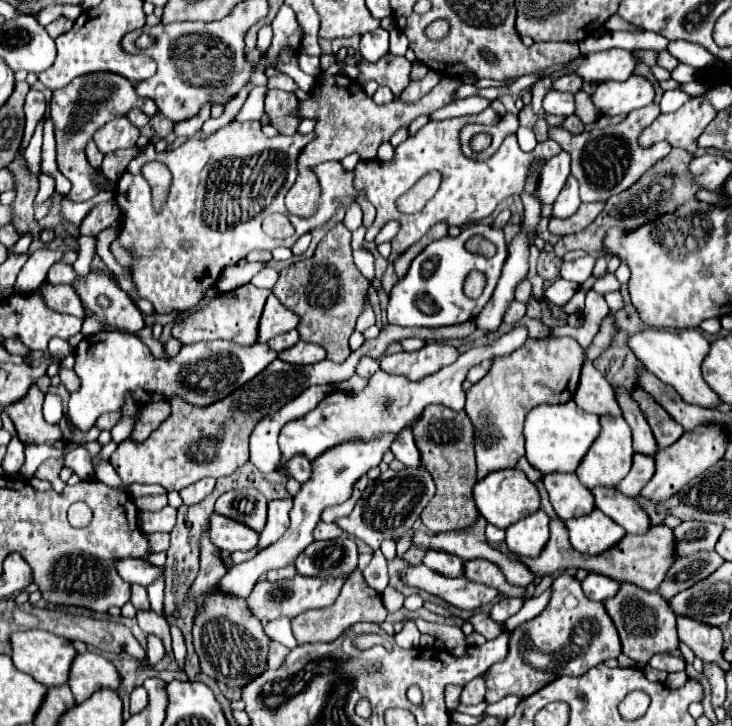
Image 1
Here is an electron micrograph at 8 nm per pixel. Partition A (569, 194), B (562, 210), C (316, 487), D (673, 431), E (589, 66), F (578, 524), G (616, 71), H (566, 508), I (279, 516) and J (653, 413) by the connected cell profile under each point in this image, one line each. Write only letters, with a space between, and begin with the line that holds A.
A B
C
D J
E G
F
H
I

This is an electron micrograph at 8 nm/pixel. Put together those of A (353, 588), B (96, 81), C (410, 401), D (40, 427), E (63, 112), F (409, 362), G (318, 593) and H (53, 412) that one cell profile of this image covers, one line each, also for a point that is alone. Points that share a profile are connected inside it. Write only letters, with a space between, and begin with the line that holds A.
A
B E
C
D
F
G
H

